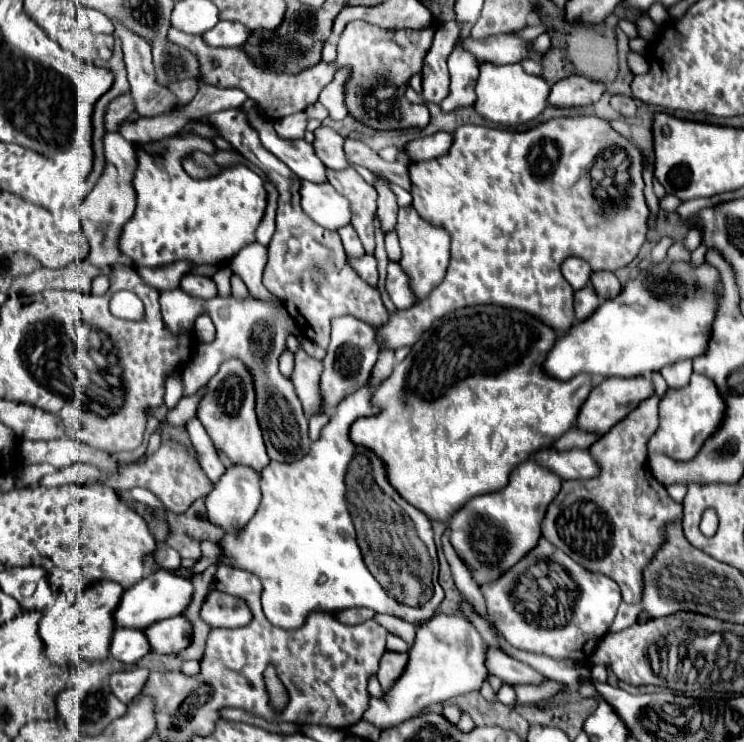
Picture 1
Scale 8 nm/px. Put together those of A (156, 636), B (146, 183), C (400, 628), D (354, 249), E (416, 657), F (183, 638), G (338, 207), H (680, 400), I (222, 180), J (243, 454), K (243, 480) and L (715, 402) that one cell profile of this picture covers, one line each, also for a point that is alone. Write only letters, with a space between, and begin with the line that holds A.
A F
B I
C
D
E
G
H L
J
K

